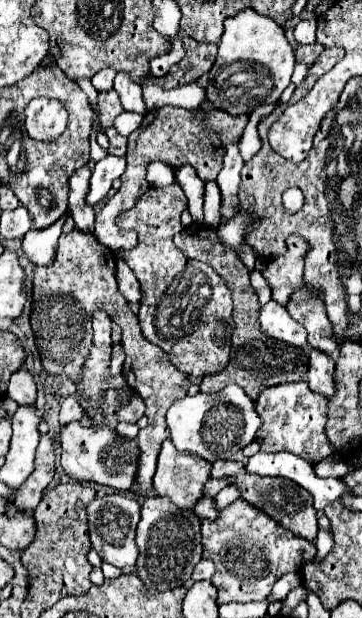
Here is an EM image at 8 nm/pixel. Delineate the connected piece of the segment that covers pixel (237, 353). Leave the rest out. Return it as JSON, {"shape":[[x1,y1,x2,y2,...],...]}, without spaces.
{"shape":[[191,223,181,233,177,233,173,241,189,259,209,263,223,277,223,281,227,283,227,287,233,295,233,305,235,305,233,307,235,329,231,335,231,347,233,347,231,361,223,371,219,371,215,375,205,375,201,381,201,391,213,393,213,391,225,389,229,383,237,383,255,401,259,391,263,391,265,387,289,383,289,381,305,381,305,371,309,367,307,365,309,363,307,347,301,349,301,347,287,345,287,343,277,343,275,339,269,339,267,335,261,333,259,323,257,323,259,303,257,303,257,295,249,283,249,269,235,255,229,255,229,251,225,251,225,247,221,247,221,241,217,239,215,229,211,229,205,223]]}

